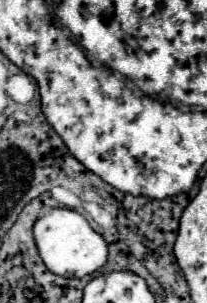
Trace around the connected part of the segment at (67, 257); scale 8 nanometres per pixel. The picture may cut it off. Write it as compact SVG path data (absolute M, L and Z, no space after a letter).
M53 208L43 214L33 228L35 242L45 266L65 278L83 278L97 268L101 268L107 260L107 242L105 238L91 228L87 218L71 208Z

